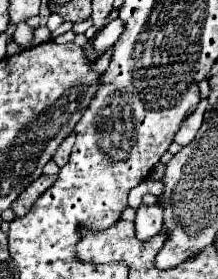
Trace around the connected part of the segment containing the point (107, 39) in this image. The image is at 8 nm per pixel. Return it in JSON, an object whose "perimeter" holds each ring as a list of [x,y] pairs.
{"perimeter":[[[113,18],[103,30],[99,30],[93,46],[95,46],[97,50],[105,52],[109,46],[113,46],[113,44],[117,42],[117,38],[121,36],[121,32],[123,32],[123,22],[119,22],[117,18]]]}

